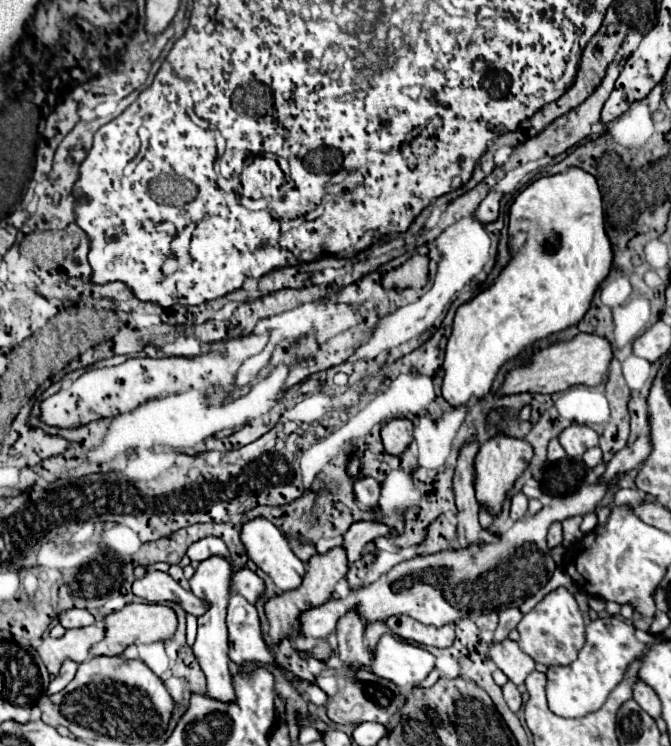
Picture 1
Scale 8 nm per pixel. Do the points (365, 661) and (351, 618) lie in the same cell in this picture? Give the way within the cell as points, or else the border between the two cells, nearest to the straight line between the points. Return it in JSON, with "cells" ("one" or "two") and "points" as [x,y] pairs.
{"cells":"one","points":[[357,646]]}

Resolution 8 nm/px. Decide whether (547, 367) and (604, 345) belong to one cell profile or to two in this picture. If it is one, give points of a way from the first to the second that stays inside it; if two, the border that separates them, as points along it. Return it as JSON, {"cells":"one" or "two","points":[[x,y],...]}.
{"cells":"one","points":[[575,356]]}

